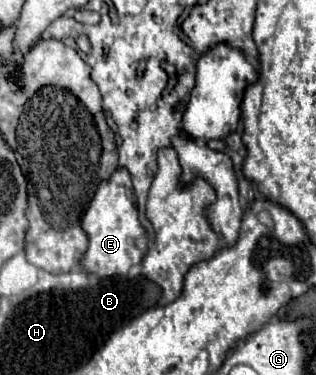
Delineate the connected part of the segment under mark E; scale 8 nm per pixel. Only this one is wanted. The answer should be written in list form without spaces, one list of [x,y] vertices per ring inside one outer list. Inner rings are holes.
[[[117,168],[109,180],[99,184],[81,224],[89,236],[89,248],[81,262],[83,270],[97,276],[123,276],[131,266],[143,260],[149,246],[149,236],[139,220],[131,176],[125,168]]]

